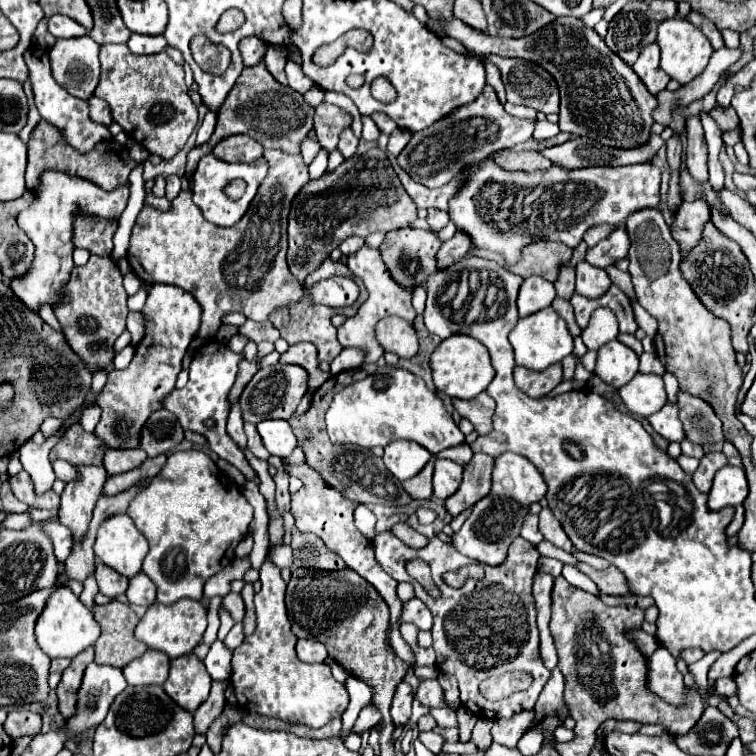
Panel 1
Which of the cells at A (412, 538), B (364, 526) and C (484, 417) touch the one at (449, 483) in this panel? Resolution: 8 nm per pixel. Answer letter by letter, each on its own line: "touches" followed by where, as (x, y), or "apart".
A: apart
B: apart
C: apart

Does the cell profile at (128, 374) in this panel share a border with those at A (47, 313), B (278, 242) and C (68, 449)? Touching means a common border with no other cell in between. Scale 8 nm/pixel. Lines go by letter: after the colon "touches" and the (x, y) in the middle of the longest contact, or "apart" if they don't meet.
A: apart
B: touches (190, 294)
C: touches (100, 438)

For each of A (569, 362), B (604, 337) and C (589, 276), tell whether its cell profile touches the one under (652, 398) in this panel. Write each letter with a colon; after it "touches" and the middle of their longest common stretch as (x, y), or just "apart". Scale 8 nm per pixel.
A: apart
B: apart
C: apart

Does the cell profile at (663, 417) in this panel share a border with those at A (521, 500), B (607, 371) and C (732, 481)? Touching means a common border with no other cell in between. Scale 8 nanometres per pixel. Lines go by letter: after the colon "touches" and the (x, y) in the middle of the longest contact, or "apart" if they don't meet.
A: apart
B: apart
C: apart

